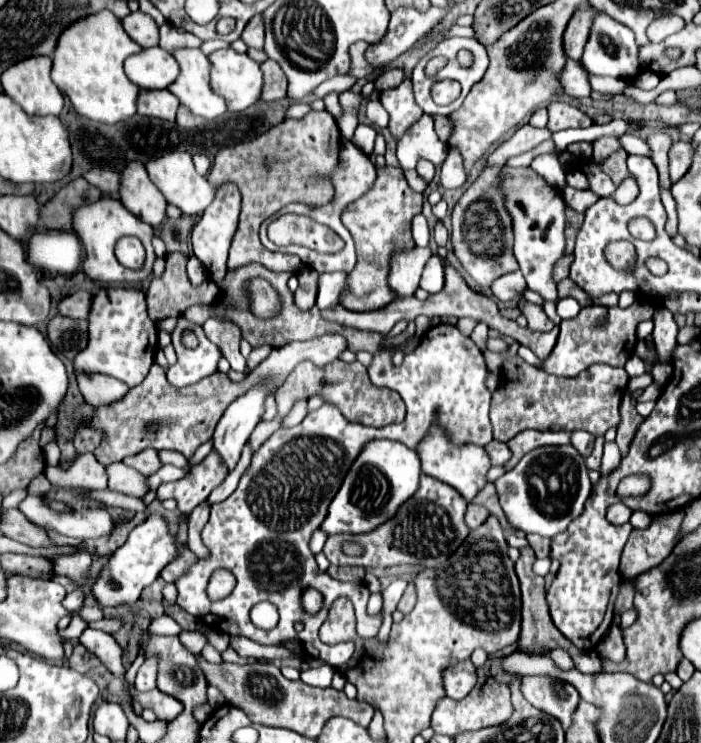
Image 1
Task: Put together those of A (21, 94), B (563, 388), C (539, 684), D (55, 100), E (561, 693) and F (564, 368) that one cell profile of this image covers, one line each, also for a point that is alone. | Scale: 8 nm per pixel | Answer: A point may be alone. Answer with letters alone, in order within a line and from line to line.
A D
B
C E
F

